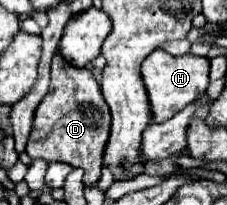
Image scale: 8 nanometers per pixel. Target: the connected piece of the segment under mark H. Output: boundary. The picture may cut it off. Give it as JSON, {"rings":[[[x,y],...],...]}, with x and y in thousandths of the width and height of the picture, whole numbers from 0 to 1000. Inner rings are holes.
{"rings":[[[674,244],[621,322],[621,371],[630,371],[630,410],[648,439],[656,507],[665,507],[674,595],[727,595],[762,576],[780,546],[797,546],[824,507],[859,498],[912,439],[921,293],[859,263],[762,273],[718,244]]]}

